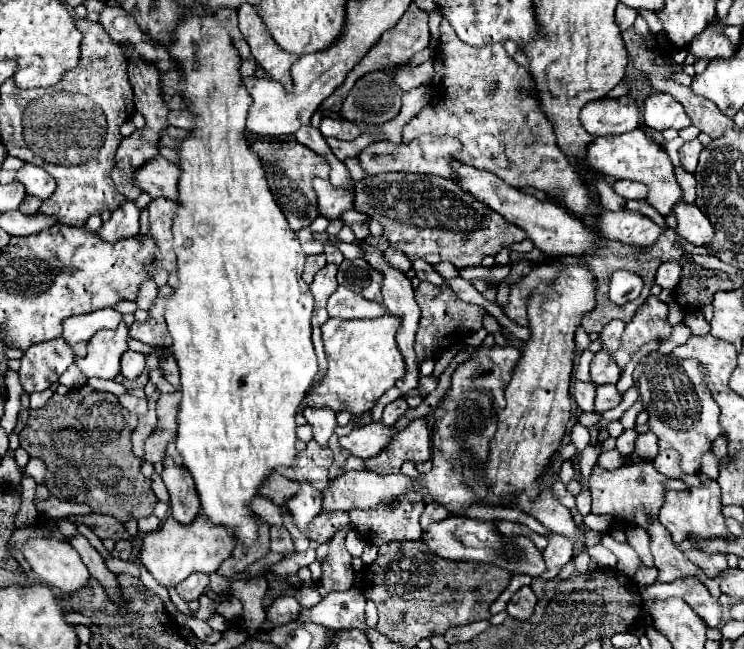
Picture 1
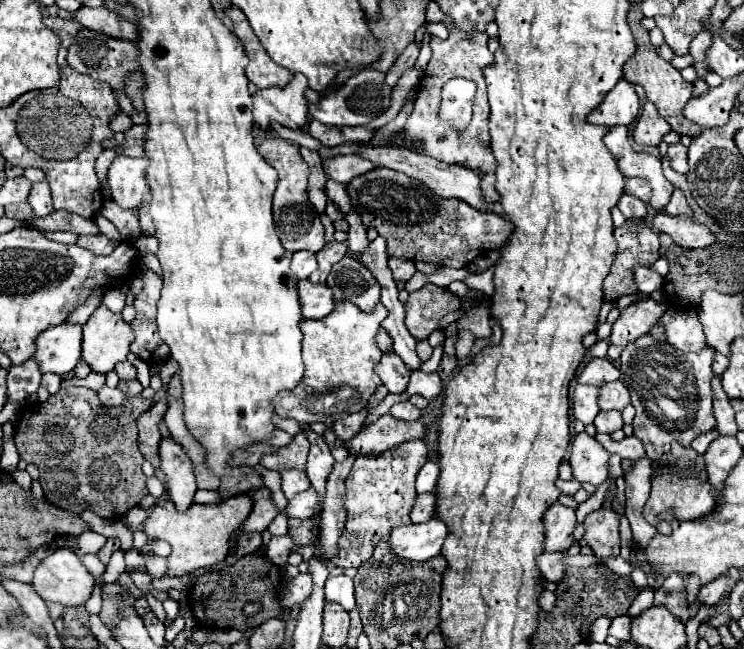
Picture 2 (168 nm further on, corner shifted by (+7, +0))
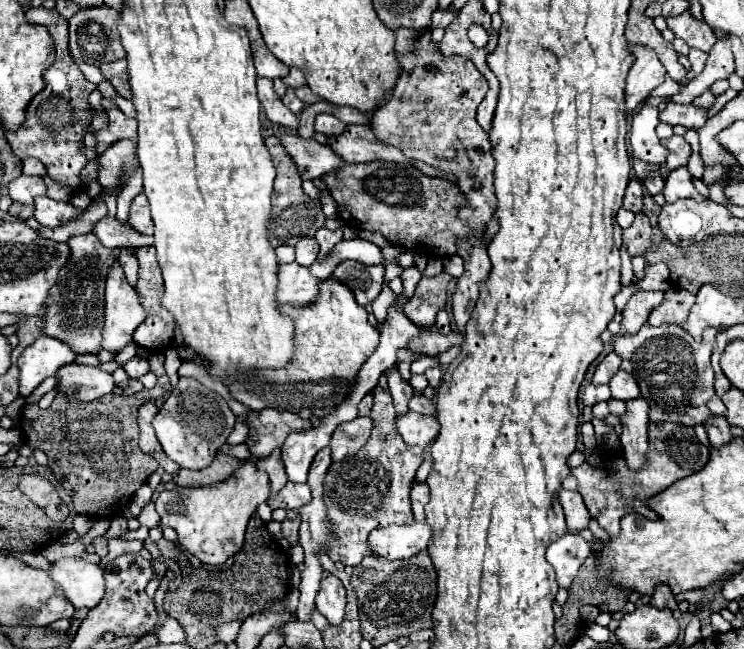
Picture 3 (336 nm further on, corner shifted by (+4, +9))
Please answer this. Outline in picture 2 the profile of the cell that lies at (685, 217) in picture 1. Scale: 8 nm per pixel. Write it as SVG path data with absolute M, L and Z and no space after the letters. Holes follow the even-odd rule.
M675 187L673 195L671 195L669 203L667 203L665 213L667 213L667 215L689 215L689 217L693 215L693 211L691 211L691 207L687 205L687 199L685 199L685 195L683 195L681 189Z

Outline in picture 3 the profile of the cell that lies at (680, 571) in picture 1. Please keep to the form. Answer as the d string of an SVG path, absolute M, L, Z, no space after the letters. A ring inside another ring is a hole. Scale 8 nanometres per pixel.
M636 398L626 402L628 412L622 416L624 432L620 434L622 440L622 454L626 466L632 472L638 472L646 464L648 452L648 402L644 398Z

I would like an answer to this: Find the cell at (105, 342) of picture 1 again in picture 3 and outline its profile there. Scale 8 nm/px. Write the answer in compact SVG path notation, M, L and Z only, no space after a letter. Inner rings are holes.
M114 262L106 282L102 348L118 354L132 342L132 332L144 322L144 318L146 312L138 302L136 290L126 282L122 266Z

